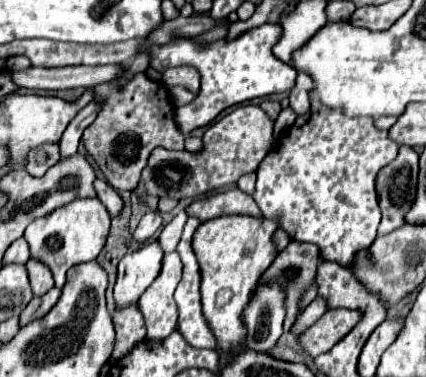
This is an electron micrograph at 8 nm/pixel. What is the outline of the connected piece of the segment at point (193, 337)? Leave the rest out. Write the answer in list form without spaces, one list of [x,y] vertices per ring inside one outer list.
[[[189,218],[187,224],[185,224],[185,230],[183,230],[183,236],[181,236],[181,242],[177,246],[177,252],[185,264],[183,268],[183,278],[175,290],[175,302],[179,306],[179,332],[183,334],[183,338],[195,346],[195,348],[215,348],[215,334],[211,332],[205,316],[203,316],[203,310],[201,310],[201,292],[199,292],[199,286],[201,286],[201,274],[199,274],[199,264],[197,264],[197,258],[195,258],[195,252],[193,252],[193,246],[191,246],[191,238],[195,234],[199,226],[199,218]]]

